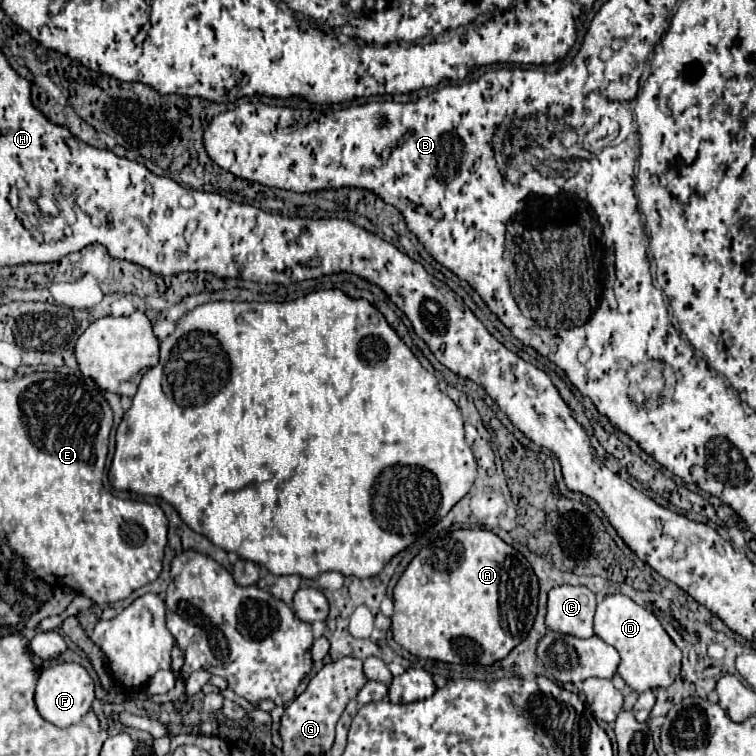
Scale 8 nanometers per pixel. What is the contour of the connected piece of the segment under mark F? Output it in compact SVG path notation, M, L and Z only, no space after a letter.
M62 662L48 666L40 672L40 680L36 684L36 706L44 720L64 728L82 720L82 716L90 710L94 702L94 680L88 670L78 662Z

